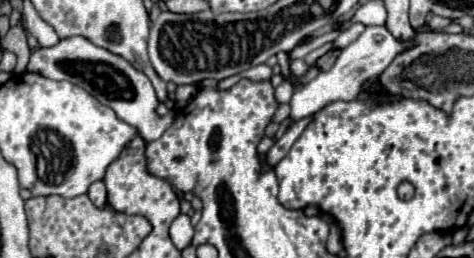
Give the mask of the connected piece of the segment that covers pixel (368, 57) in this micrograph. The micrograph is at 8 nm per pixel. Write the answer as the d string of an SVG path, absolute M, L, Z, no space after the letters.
M366 26L362 36L338 54L338 58L330 70L318 74L312 82L304 84L302 88L298 88L294 92L294 96L290 100L290 120L296 122L302 118L308 118L308 116L316 114L318 110L322 110L326 104L336 102L336 100L346 100L346 102L356 100L362 90L362 84L366 80L378 78L392 64L392 60L398 54L414 48L414 44L416 44L414 40L394 38L386 26Z

